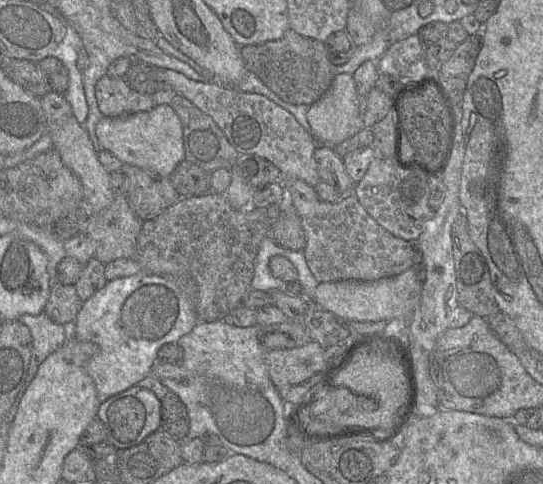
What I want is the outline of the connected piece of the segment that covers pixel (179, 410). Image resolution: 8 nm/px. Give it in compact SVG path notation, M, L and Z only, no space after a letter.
M171 392L161 400L161 428L167 436L181 443L186 440L190 421L186 407L179 397Z

